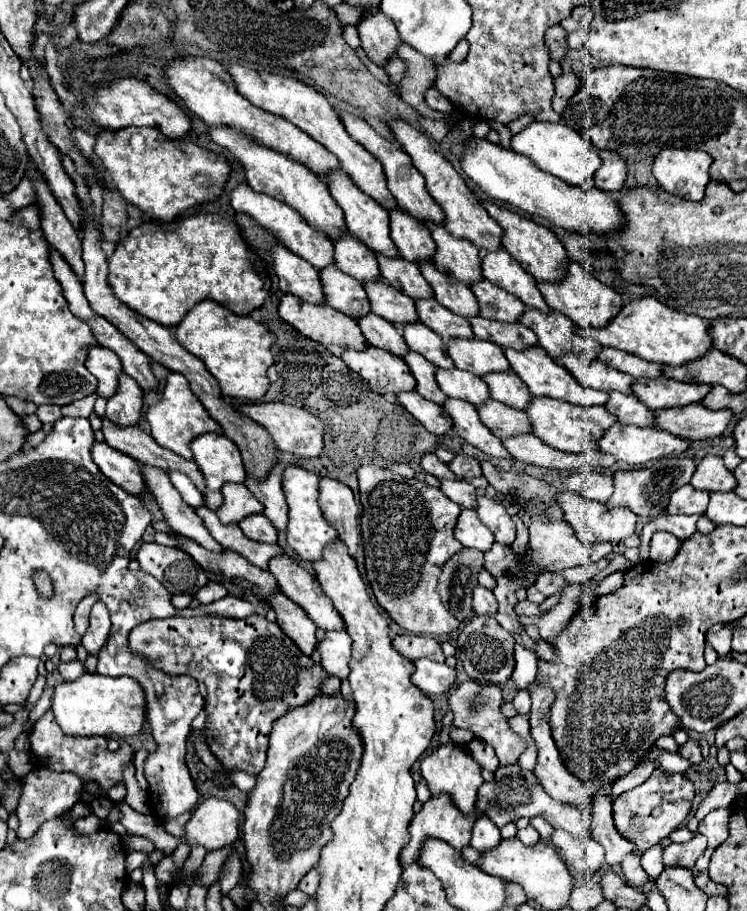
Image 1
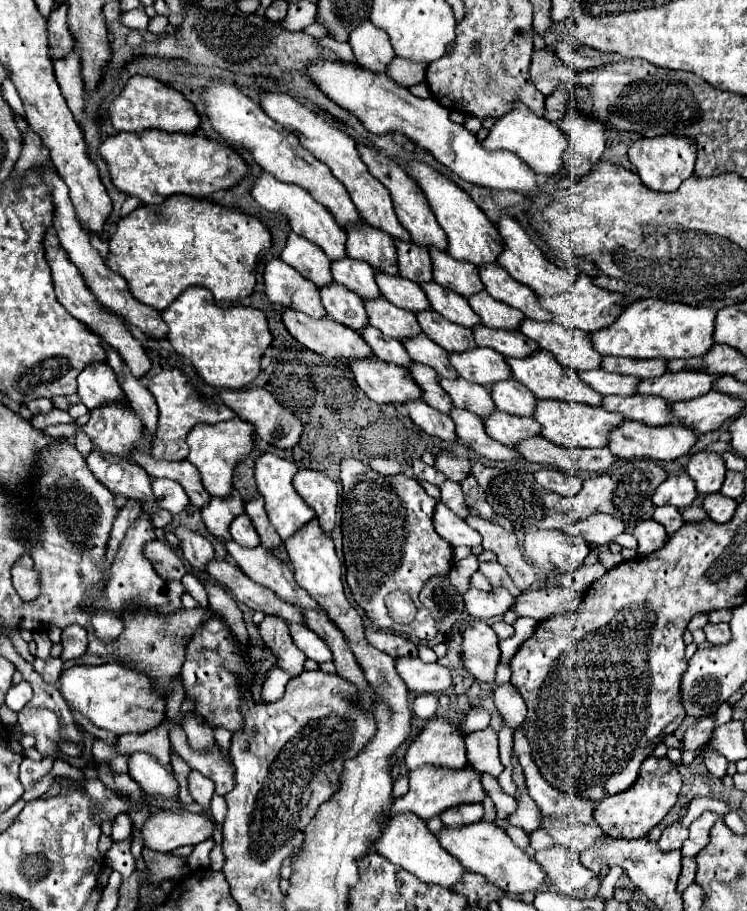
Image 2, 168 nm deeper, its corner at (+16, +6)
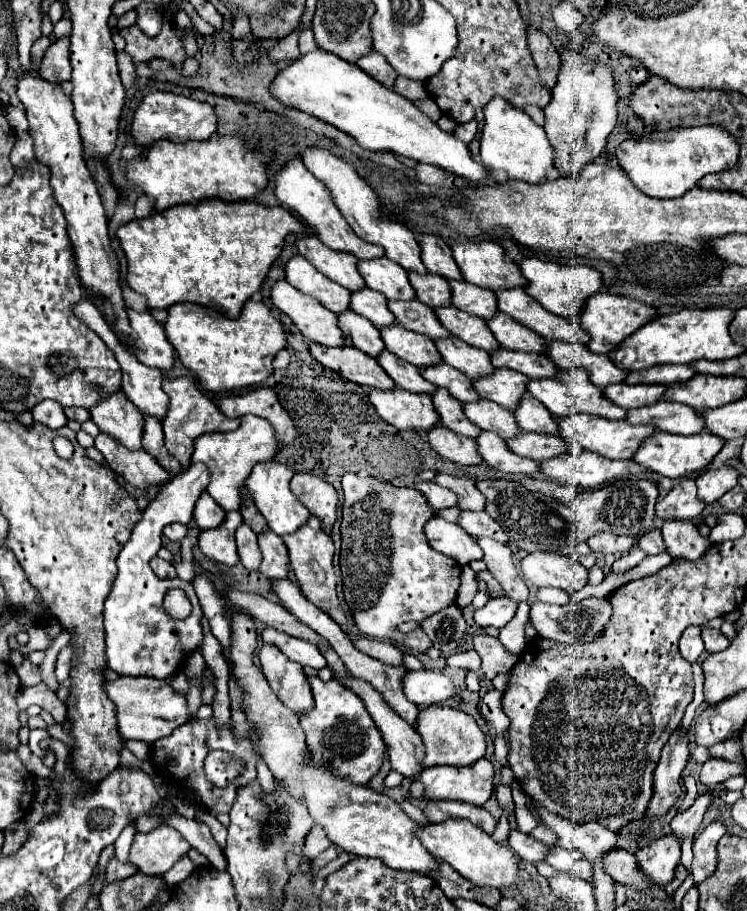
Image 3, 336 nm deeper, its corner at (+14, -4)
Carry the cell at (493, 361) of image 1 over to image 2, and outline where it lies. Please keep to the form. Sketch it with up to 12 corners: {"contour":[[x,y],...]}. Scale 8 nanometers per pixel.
{"contour":[[488,347],[450,353],[460,377],[478,385],[510,377],[504,357]]}

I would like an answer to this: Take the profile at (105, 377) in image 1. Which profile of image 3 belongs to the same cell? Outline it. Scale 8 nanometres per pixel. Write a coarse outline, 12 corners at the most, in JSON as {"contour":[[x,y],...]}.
{"contour":[[122,395],[90,415],[102,433],[142,449],[142,413]]}

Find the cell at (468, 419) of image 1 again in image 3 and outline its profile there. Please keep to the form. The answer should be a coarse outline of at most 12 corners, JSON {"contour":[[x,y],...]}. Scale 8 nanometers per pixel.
{"contour":[[482,431],[478,453],[490,467],[530,477],[538,461],[512,453],[500,435]]}

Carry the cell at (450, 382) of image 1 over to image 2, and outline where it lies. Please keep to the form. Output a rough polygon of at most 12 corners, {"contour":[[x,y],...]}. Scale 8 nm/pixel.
{"contour":[[440,379],[456,407],[480,417],[492,413],[486,387],[468,379]]}

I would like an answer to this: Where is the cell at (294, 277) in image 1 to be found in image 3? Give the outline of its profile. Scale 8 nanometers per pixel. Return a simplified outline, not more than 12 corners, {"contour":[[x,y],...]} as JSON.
{"contour":[[288,281],[272,303],[312,343],[344,347],[338,315]]}

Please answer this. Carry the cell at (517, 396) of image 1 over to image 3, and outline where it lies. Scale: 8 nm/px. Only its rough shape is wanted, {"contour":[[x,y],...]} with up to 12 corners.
{"contour":[[524,393],[514,417],[522,431],[558,435],[552,413]]}

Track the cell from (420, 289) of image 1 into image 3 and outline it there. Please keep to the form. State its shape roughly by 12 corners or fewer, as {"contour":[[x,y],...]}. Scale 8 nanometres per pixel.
{"contour":[[418,299],[388,301],[396,321],[434,341],[450,335]]}

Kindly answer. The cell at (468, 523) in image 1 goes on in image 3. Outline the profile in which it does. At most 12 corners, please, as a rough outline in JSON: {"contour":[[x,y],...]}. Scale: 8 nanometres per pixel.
{"contour":[[434,515],[428,545],[458,565],[482,559],[478,543],[456,523]]}

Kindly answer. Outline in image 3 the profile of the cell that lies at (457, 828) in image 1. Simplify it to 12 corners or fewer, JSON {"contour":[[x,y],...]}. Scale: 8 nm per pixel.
{"contour":[[488,759],[436,765],[418,777],[426,799],[484,805],[494,791]]}

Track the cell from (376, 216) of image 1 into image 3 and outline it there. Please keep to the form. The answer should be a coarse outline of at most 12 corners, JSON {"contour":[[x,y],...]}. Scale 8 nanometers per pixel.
{"contour":[[388,257],[358,261],[386,299],[416,299],[408,271]]}

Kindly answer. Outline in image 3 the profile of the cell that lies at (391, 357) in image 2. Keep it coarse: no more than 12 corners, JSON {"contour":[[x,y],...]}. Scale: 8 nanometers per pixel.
{"contour":[[390,351],[378,363],[406,391],[434,395],[436,387],[412,363]]}

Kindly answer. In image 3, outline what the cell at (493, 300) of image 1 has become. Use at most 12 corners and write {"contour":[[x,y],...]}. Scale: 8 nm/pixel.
{"contour":[[512,317],[488,321],[504,349],[546,353],[546,339]]}

